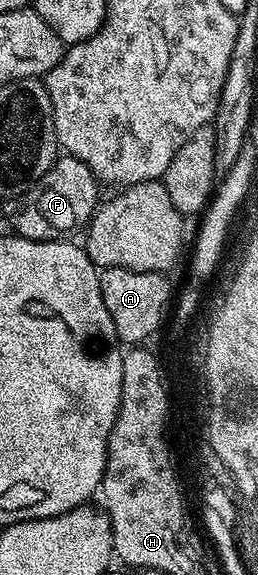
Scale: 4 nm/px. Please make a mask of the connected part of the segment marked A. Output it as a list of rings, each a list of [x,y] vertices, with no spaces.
[[[107,267],[101,276],[104,305],[108,305],[108,314],[112,317],[112,325],[116,325],[119,340],[126,345],[145,344],[149,335],[161,329],[162,318],[167,318],[172,303],[167,276],[156,271],[129,271],[123,267]]]

